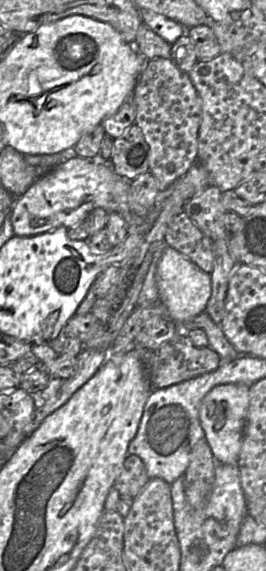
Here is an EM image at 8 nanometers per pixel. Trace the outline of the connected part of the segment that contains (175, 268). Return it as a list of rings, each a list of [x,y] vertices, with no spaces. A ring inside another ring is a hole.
[[[166,246],[156,266],[159,300],[177,324],[183,324],[206,311],[212,292],[211,275],[176,249]]]

